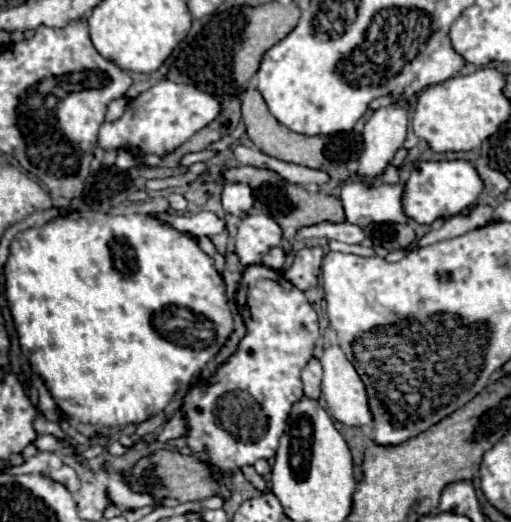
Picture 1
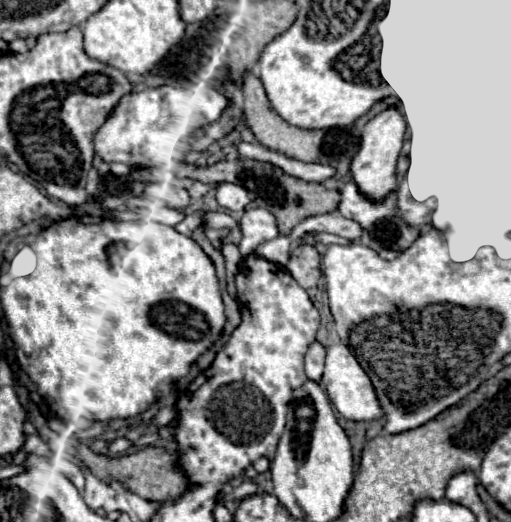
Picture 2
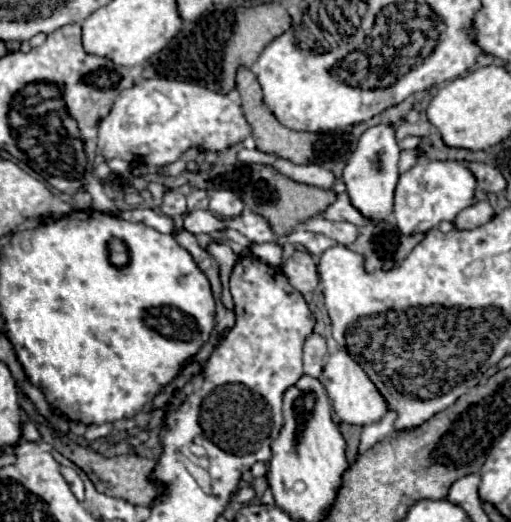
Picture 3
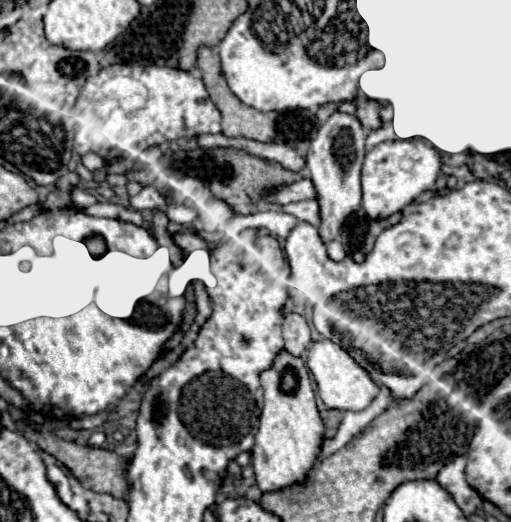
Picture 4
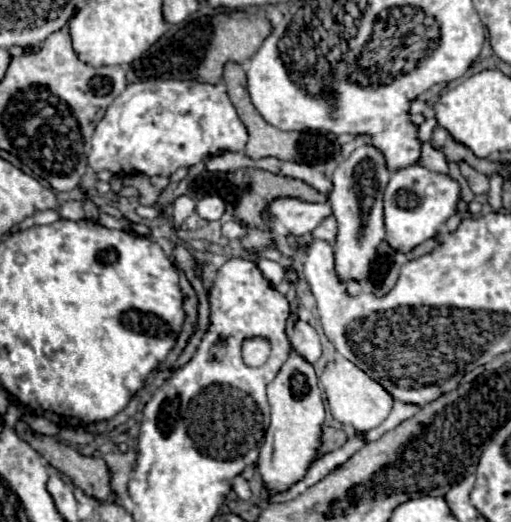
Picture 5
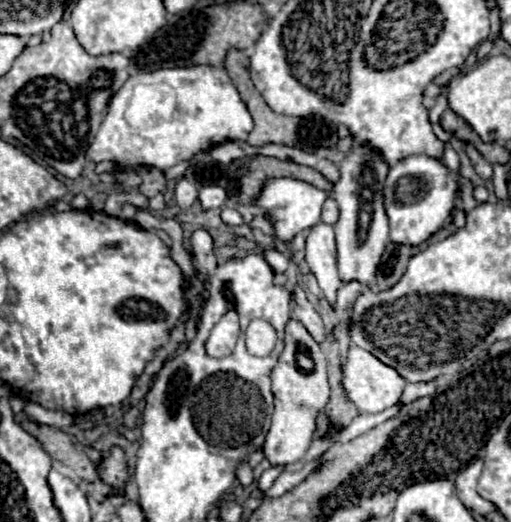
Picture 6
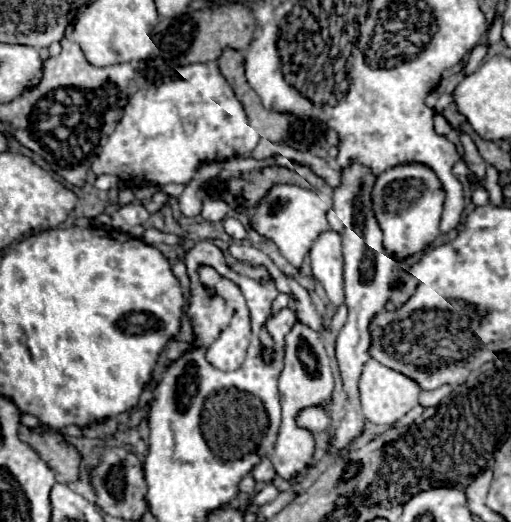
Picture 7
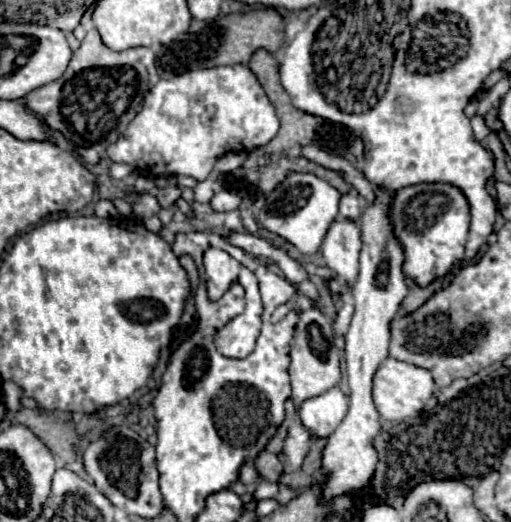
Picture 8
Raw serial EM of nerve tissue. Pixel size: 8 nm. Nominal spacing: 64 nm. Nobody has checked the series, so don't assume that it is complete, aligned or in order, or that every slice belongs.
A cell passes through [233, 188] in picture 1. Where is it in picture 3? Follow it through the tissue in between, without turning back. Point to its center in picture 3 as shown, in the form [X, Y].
[225, 204]

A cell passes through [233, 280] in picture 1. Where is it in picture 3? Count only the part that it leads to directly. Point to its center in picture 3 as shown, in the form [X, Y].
[227, 259]

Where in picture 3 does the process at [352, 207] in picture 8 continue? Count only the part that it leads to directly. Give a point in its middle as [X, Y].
[344, 233]

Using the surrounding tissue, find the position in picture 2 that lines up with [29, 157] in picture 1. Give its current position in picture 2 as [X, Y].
[27, 162]

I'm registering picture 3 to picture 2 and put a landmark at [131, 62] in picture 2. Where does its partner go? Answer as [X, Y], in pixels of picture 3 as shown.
[133, 57]

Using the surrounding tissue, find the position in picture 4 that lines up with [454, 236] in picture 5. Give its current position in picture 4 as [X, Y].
[431, 208]

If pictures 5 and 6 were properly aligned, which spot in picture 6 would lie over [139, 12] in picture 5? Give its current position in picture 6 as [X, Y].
[143, 1]

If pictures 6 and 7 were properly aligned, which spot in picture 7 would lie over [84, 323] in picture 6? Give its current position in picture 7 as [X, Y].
[92, 336]

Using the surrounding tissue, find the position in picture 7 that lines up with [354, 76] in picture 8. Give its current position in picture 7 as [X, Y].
[320, 69]

